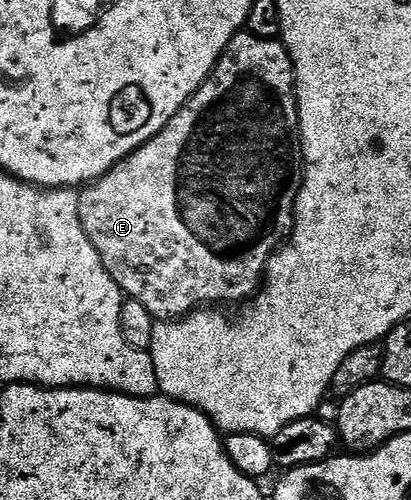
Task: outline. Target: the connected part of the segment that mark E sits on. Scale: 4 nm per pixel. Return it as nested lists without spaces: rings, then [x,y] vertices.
[[[246,30],[238,32],[221,54],[211,77],[185,102],[185,106],[149,142],[113,166],[99,180],[93,180],[79,192],[79,217],[89,242],[101,254],[105,270],[117,282],[124,297],[141,302],[156,321],[181,320],[190,312],[208,306],[242,305],[259,291],[271,256],[283,247],[295,228],[295,207],[303,185],[303,138],[299,134],[299,103],[295,97],[295,71],[282,39],[261,38]]]

